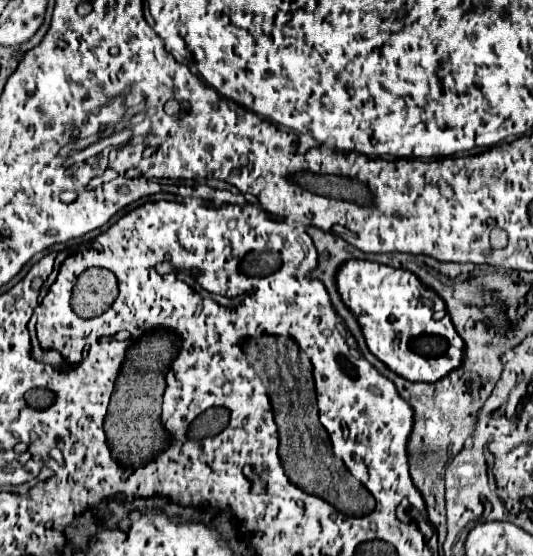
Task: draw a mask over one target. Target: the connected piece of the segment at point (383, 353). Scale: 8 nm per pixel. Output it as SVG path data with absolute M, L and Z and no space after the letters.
M349 260L341 266L341 274L337 274L337 288L343 302L351 308L357 316L369 350L393 372L403 376L411 382L437 382L451 374L453 370L461 368L465 356L465 344L457 334L451 316L445 308L445 302L425 286L415 274L403 268L391 268L379 262L369 260Z

